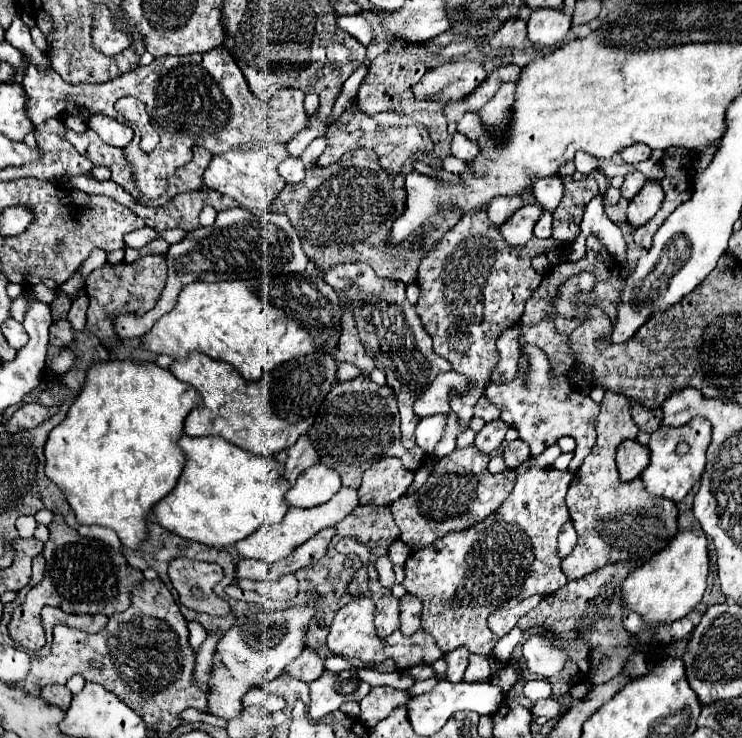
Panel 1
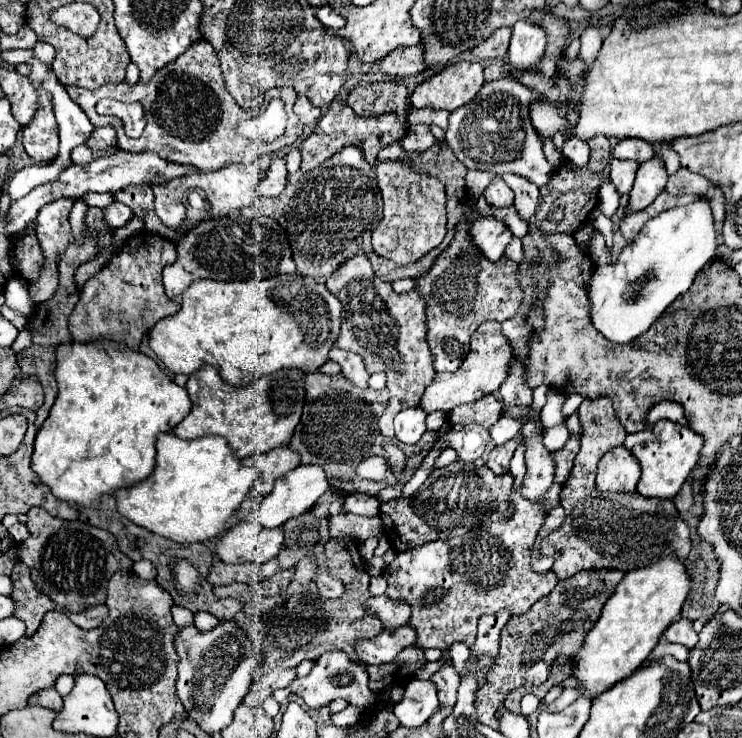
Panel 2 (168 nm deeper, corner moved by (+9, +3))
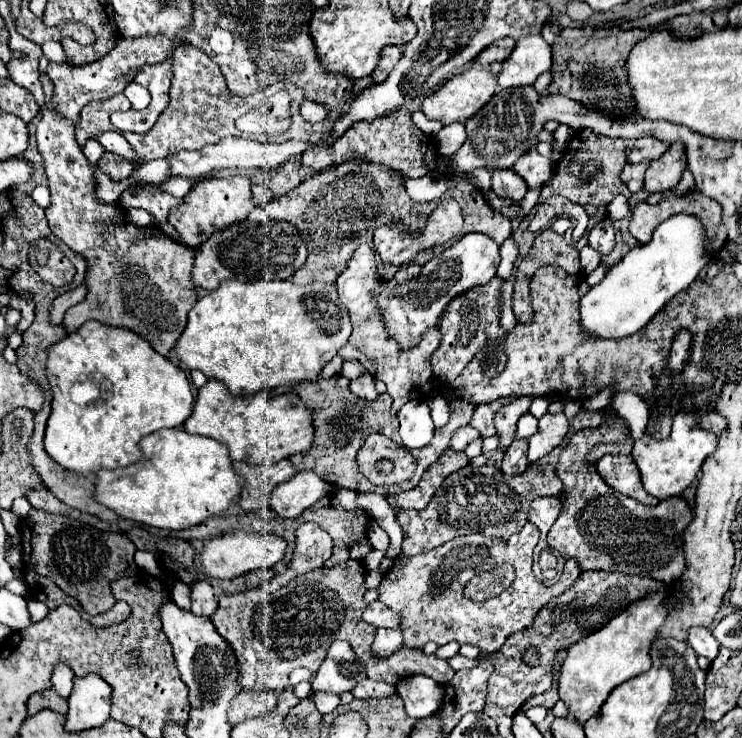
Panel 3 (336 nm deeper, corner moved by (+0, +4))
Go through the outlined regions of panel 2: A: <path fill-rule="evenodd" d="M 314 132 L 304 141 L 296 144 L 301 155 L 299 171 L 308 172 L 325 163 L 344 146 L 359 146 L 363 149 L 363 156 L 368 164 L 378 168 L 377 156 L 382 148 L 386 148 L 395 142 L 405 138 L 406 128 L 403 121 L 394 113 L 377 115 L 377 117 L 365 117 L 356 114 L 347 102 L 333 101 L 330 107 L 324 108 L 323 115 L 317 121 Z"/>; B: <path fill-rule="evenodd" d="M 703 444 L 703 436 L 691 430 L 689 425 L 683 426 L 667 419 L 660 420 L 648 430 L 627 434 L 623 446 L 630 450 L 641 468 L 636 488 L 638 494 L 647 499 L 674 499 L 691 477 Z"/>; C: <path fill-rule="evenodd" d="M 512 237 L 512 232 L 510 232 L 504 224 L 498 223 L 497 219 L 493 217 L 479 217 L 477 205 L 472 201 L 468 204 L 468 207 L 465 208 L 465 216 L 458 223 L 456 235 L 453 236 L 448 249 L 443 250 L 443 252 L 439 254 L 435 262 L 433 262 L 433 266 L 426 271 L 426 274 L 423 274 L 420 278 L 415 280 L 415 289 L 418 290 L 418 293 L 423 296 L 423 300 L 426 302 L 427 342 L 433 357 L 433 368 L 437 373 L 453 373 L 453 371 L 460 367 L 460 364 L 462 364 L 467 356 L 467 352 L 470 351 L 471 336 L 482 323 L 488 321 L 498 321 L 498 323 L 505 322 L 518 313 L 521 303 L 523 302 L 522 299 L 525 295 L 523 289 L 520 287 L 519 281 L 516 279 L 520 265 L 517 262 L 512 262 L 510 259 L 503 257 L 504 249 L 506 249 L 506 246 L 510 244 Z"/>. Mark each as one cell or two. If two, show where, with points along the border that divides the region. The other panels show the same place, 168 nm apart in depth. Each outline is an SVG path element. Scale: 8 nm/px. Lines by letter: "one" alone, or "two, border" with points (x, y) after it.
A: one
B: two, border (650, 428), (653, 436), (650, 439), (636, 443), (629, 449)
C: two, border (479, 217), (468, 226), (471, 242), (487, 259), (496, 262), (503, 257)

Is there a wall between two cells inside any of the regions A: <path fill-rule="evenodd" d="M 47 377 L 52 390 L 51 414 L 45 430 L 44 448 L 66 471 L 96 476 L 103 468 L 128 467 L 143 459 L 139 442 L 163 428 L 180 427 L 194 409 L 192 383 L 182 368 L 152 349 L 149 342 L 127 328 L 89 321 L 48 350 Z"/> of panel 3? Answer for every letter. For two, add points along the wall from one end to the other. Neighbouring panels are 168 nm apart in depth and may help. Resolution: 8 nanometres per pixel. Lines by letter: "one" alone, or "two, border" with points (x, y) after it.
A: one

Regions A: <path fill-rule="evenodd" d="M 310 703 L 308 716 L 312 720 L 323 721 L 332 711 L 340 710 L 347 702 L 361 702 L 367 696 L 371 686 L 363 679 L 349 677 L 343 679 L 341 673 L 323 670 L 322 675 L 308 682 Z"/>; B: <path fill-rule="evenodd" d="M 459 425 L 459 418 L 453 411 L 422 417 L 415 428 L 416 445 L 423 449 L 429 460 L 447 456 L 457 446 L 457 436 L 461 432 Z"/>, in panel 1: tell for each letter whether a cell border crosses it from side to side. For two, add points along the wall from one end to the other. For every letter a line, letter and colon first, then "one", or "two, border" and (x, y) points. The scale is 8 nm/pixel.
A: one
B: two, border (448, 414), (444, 432), (435, 448), (435, 456)

